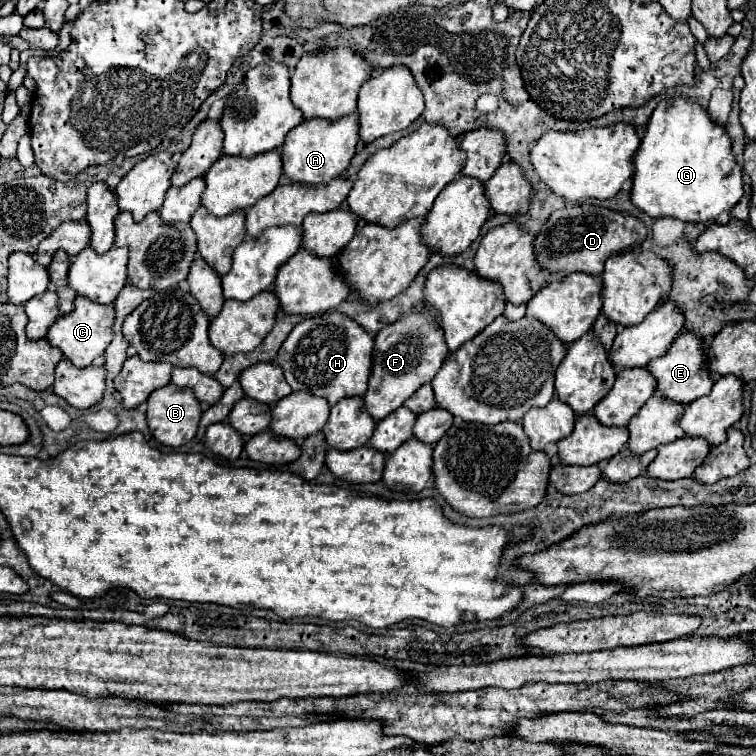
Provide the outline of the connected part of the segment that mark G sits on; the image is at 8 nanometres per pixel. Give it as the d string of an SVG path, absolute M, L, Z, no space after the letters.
M683 96L665 98L657 104L653 116L649 118L643 142L633 162L635 162L635 172L633 172L631 202L651 218L673 216L683 222L703 224L707 220L717 220L721 212L731 210L743 196L743 170L733 156L731 138L725 126L717 124L709 116L707 108Z

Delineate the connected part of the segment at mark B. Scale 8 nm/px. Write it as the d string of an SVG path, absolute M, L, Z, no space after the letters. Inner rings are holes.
M167 384L155 390L147 400L147 424L151 434L165 446L179 448L193 440L197 432L197 424L201 418L201 404L189 388L179 388L175 384Z

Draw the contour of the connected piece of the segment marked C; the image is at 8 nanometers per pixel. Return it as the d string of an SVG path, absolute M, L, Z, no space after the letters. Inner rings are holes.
M85 296L75 298L75 310L67 316L57 318L57 322L49 328L47 340L57 346L77 368L89 366L97 356L105 354L107 346L113 340L113 322L115 322L115 308L113 304L99 304Z

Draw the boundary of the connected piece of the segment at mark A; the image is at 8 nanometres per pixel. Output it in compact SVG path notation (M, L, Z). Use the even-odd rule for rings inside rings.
M357 112L347 114L347 118L339 120L303 120L295 130L291 130L283 142L281 158L283 158L283 174L285 180L305 182L305 184L321 184L339 176L351 162L359 144L359 122Z

